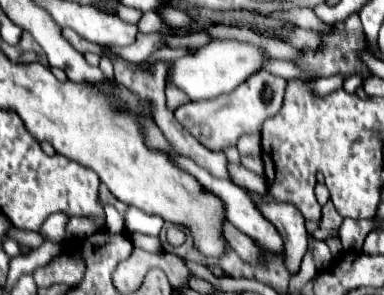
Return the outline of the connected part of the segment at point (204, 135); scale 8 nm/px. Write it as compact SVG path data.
M262 70L250 76L250 80L244 80L240 88L234 88L234 92L228 92L226 96L182 104L180 108L174 110L174 116L200 144L204 144L210 150L222 152L226 148L236 146L238 138L244 134L260 136L262 124L280 112L284 100L284 88L286 88L284 78Z

